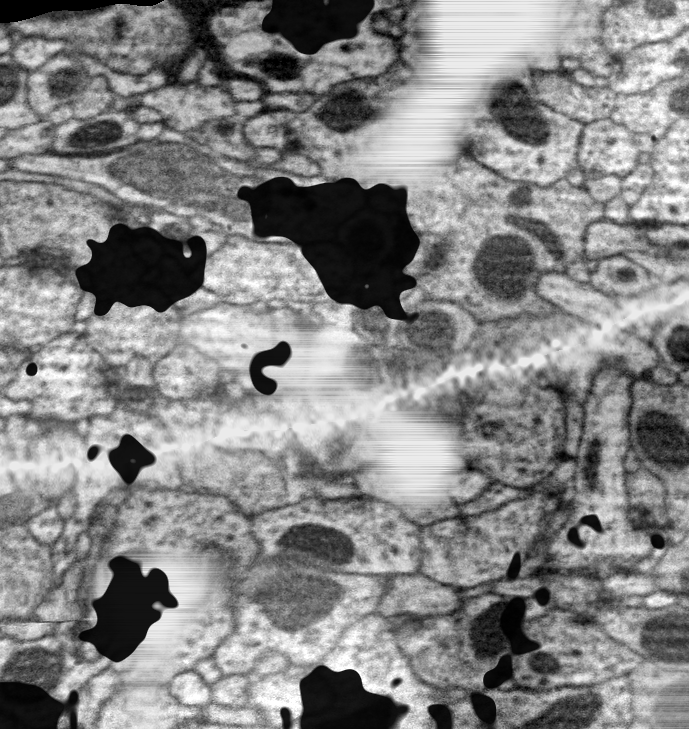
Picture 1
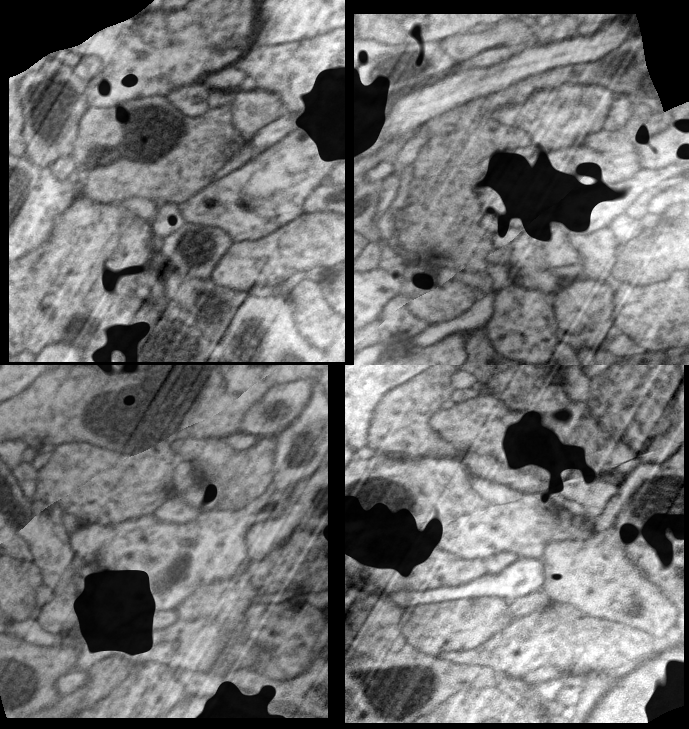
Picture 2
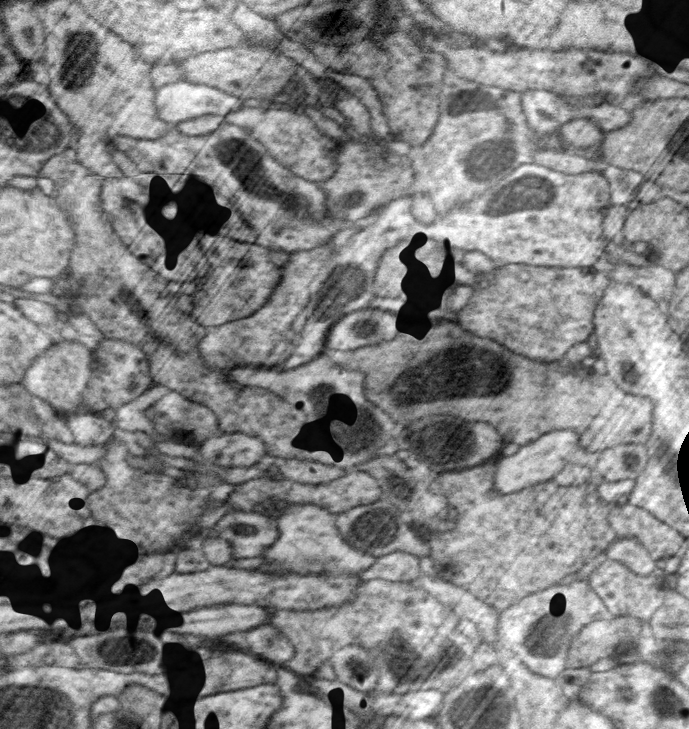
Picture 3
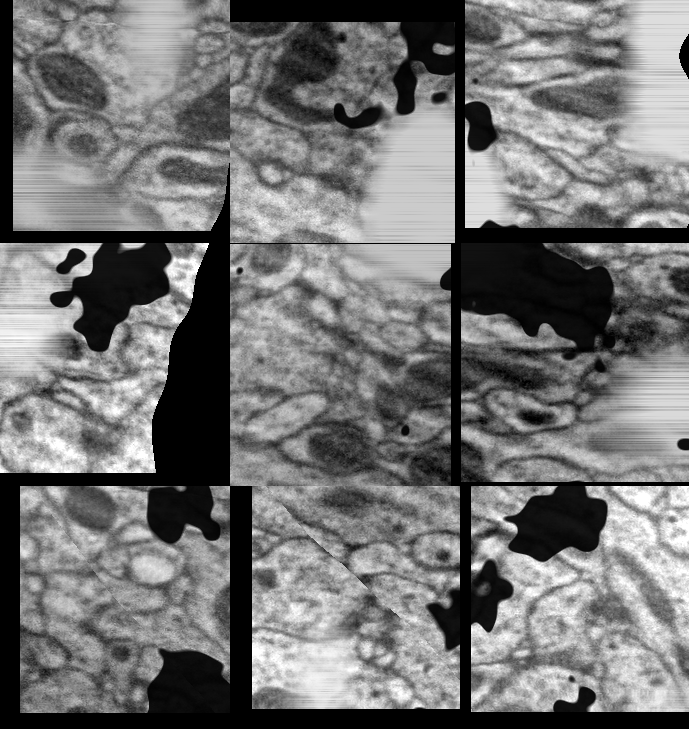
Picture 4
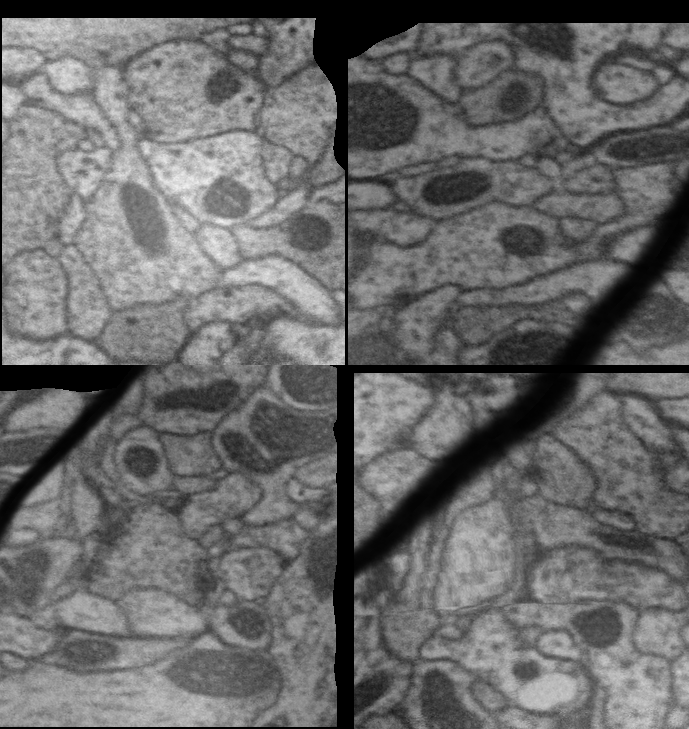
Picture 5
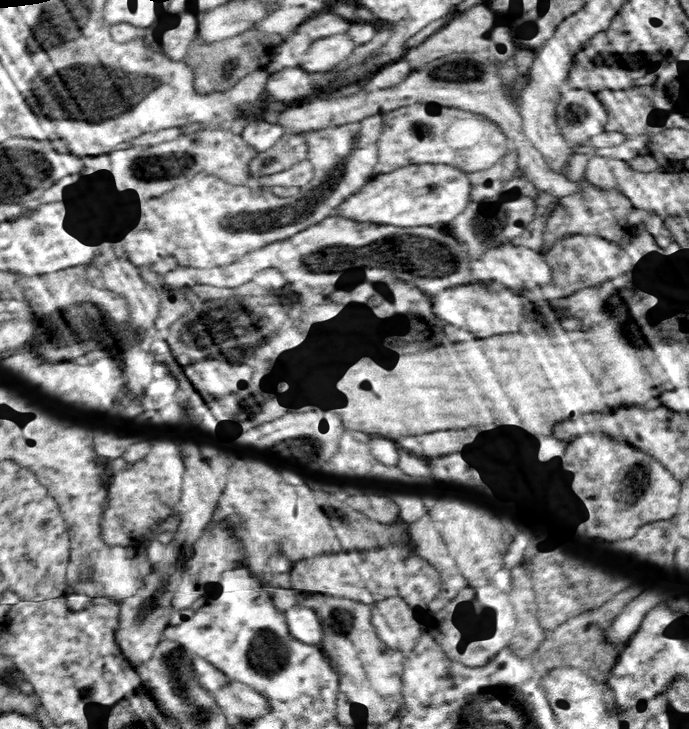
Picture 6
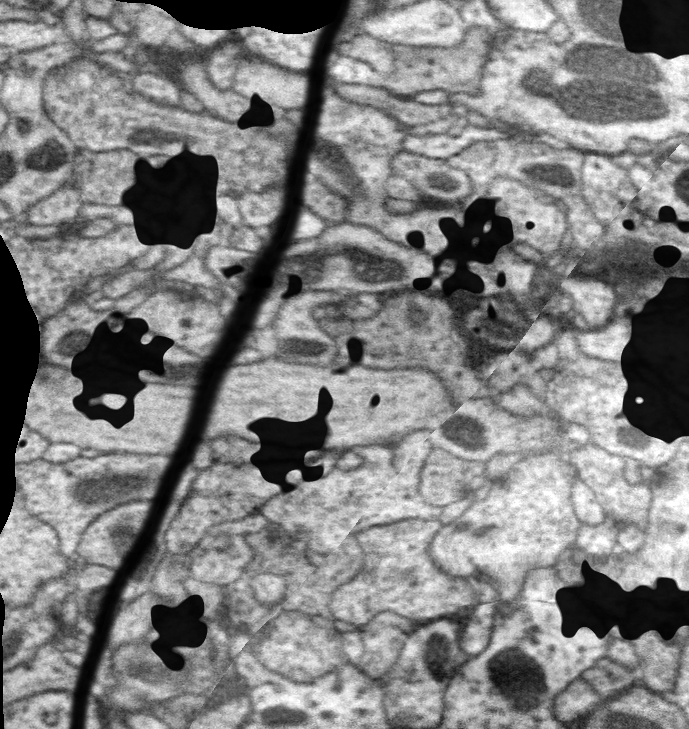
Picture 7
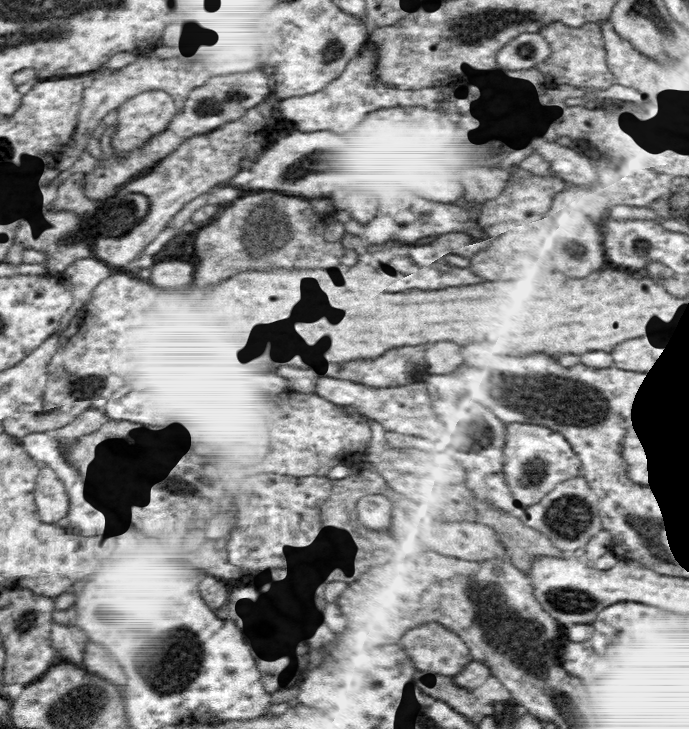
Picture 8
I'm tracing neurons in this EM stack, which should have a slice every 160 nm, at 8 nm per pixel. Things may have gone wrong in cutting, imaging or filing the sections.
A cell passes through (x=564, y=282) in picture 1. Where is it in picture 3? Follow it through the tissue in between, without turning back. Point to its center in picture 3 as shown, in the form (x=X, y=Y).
(x=542, y=459)

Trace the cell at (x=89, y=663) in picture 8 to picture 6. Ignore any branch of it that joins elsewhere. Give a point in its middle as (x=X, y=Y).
(x=239, y=703)

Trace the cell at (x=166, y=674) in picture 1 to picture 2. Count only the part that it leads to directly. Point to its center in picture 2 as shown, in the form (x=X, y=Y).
(x=436, y=496)

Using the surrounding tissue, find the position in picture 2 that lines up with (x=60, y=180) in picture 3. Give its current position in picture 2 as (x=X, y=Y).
(x=616, y=463)

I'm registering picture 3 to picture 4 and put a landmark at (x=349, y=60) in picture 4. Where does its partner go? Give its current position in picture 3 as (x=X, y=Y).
(x=448, y=163)

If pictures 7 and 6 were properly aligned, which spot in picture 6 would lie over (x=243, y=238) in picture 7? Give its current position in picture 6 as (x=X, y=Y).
(x=506, y=182)

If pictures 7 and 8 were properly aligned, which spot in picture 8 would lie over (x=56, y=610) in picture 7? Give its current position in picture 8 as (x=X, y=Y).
(x=611, y=519)

